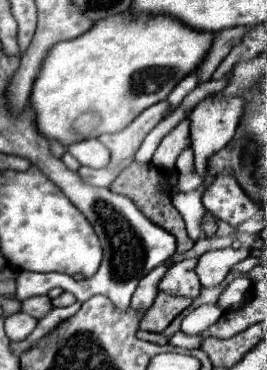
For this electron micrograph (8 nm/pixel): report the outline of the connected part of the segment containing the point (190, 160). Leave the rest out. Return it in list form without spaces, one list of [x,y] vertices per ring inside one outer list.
[[[184,148],[178,156],[178,164],[176,164],[178,172],[194,172],[194,156],[192,156],[192,148]]]

